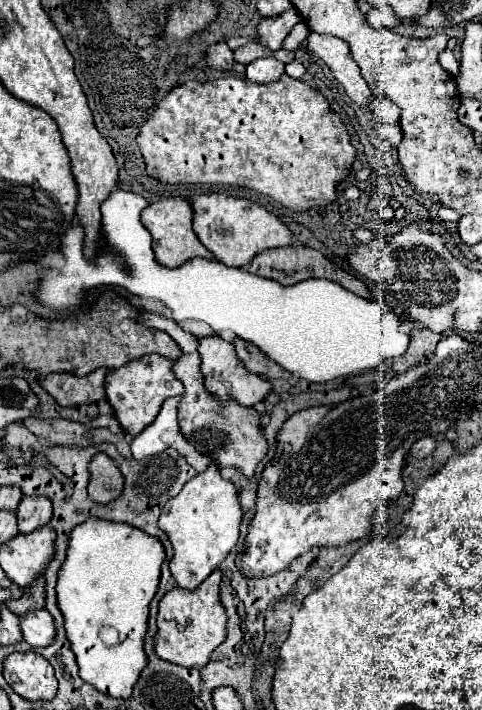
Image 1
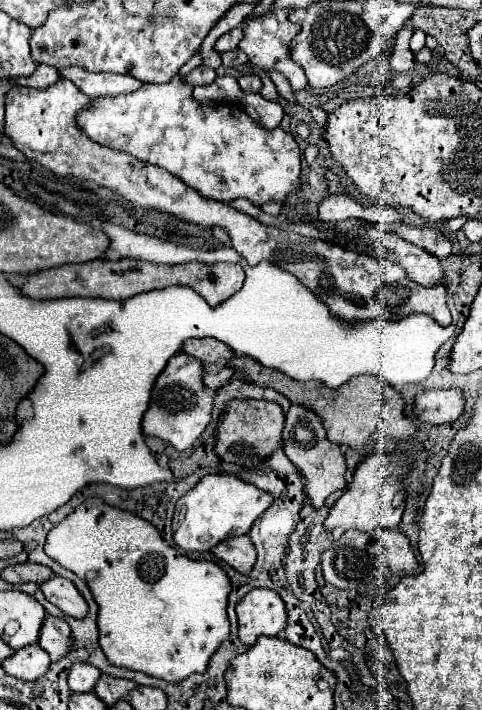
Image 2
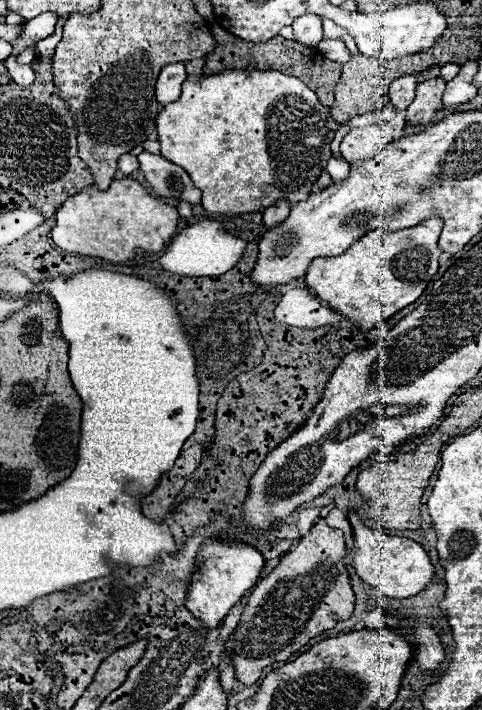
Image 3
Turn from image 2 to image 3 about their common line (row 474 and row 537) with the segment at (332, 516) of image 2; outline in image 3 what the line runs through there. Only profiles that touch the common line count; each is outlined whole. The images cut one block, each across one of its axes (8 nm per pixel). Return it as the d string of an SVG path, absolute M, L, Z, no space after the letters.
M350 510L348 520L354 530L354 554L352 566L356 574L370 586L378 588L390 598L410 598L418 594L434 576L434 566L430 564L428 554L414 540L402 540L400 536L388 536L368 528L356 510Z

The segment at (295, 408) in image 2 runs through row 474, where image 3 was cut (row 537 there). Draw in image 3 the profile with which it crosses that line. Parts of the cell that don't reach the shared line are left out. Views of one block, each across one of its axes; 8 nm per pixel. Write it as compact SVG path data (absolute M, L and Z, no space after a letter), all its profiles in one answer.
M318 520L300 544L280 558L280 564L262 578L244 606L240 624L230 640L232 666L244 686L252 686L264 666L288 660L314 636L348 620L354 610L354 592L344 566L346 542L342 530Z

